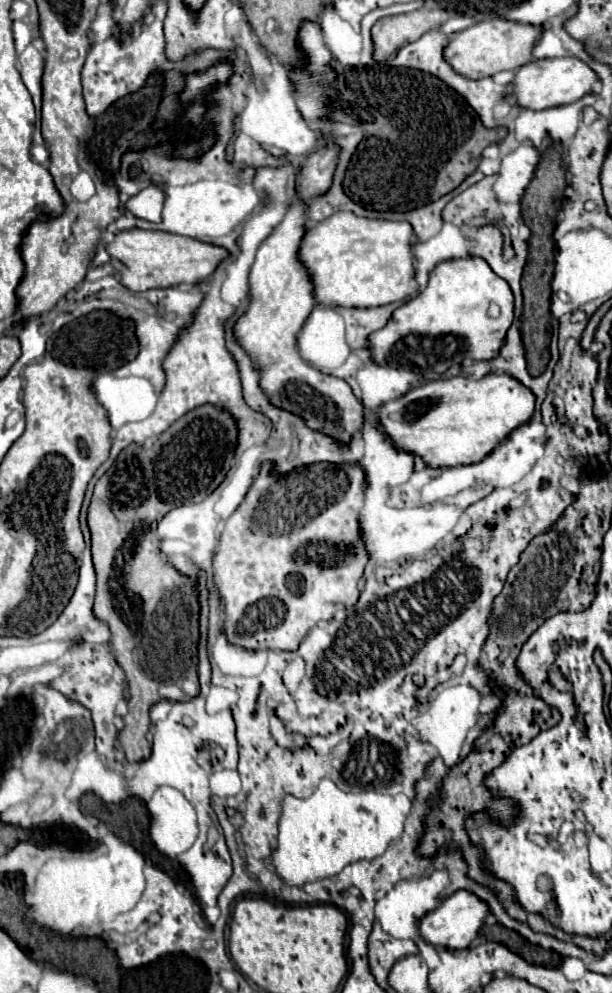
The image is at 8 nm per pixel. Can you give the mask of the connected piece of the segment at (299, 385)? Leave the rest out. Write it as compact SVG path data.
M292 205L282 223L260 245L248 277L250 303L246 313L234 323L234 337L252 357L252 361L256 361L256 367L260 369L260 387L272 405L296 413L310 429L348 445L352 435L364 425L366 407L360 399L356 399L344 379L310 367L296 349L300 325L304 325L314 307L312 281L298 259L298 247L304 235L304 219L304 207Z

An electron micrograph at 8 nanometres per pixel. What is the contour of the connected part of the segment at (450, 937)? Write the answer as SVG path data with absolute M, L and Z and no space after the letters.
M456 891L454 895L440 901L440 905L432 913L428 913L428 917L420 919L418 931L420 931L420 937L430 945L440 945L452 951L460 951L460 949L466 949L478 937L478 931L486 915L488 915L486 903L482 903L476 895L468 891Z

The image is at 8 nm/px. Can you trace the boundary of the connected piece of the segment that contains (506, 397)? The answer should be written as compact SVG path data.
M488 373L482 379L438 379L412 387L404 397L396 401L386 401L376 407L374 417L378 419L380 431L394 443L394 447L420 457L428 467L458 467L482 461L496 445L500 445L518 425L526 423L534 413L534 395L520 381L508 377L506 373Z

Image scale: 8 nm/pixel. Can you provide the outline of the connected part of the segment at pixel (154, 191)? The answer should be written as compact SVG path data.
M150 183L148 187L144 187L136 195L132 195L122 207L138 219L144 219L150 223L160 223L162 207L164 207L164 189L158 183Z

